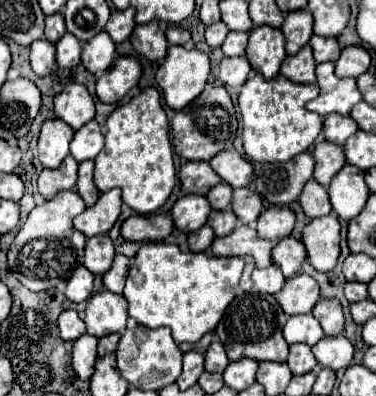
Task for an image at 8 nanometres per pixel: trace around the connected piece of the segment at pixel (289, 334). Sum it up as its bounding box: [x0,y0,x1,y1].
[284,314,324,346]

